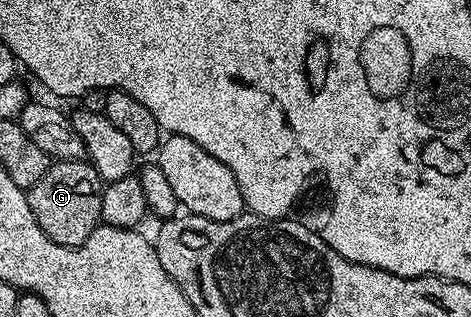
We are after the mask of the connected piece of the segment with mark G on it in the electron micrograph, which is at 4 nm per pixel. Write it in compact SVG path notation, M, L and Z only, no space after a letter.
M57 161L49 166L47 173L36 185L28 188L29 204L31 213L35 213L35 221L55 241L64 247L78 247L91 237L91 233L101 223L101 192L103 190L103 180L97 175L93 164L88 161Z

